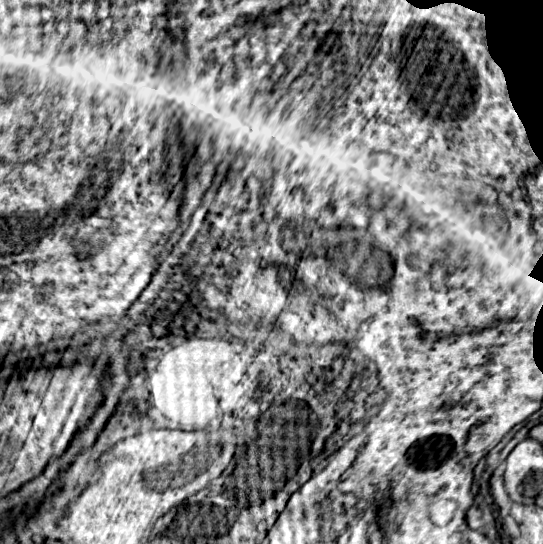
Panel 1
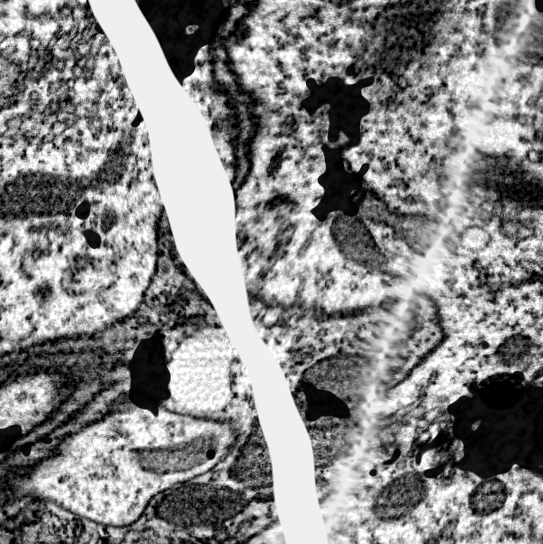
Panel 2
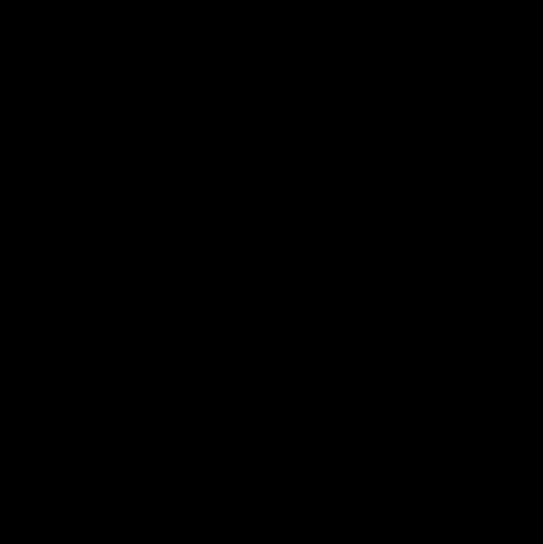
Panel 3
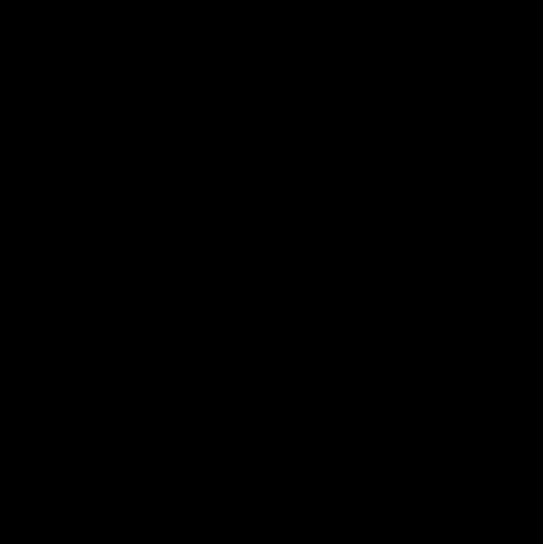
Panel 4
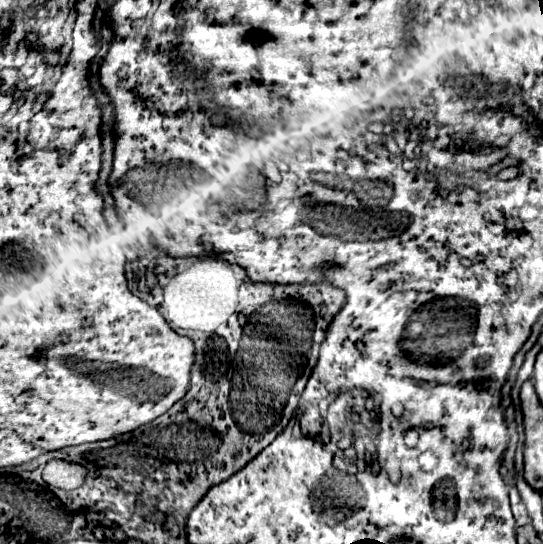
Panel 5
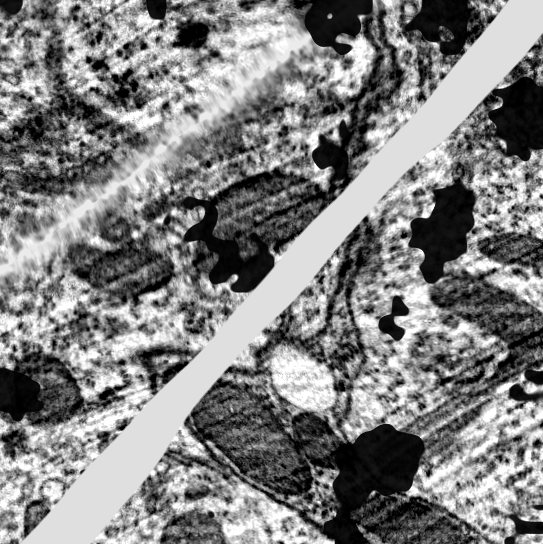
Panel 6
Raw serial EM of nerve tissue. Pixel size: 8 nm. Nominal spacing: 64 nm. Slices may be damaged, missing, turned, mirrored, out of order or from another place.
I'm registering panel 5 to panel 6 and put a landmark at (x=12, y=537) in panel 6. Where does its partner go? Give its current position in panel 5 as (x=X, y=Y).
(x=472, y=505)

